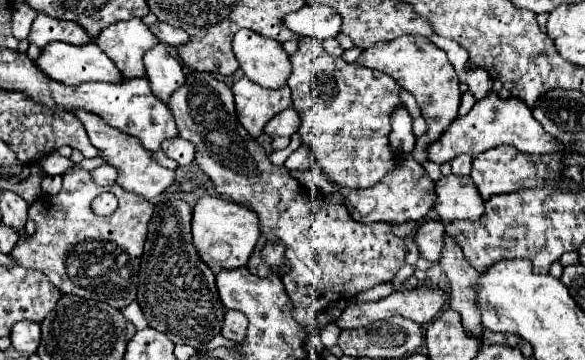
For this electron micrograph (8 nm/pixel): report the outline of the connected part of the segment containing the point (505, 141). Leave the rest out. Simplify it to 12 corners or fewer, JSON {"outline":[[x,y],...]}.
{"outline":[[492,91],[458,117],[430,161],[498,145],[566,151],[518,99]]}

